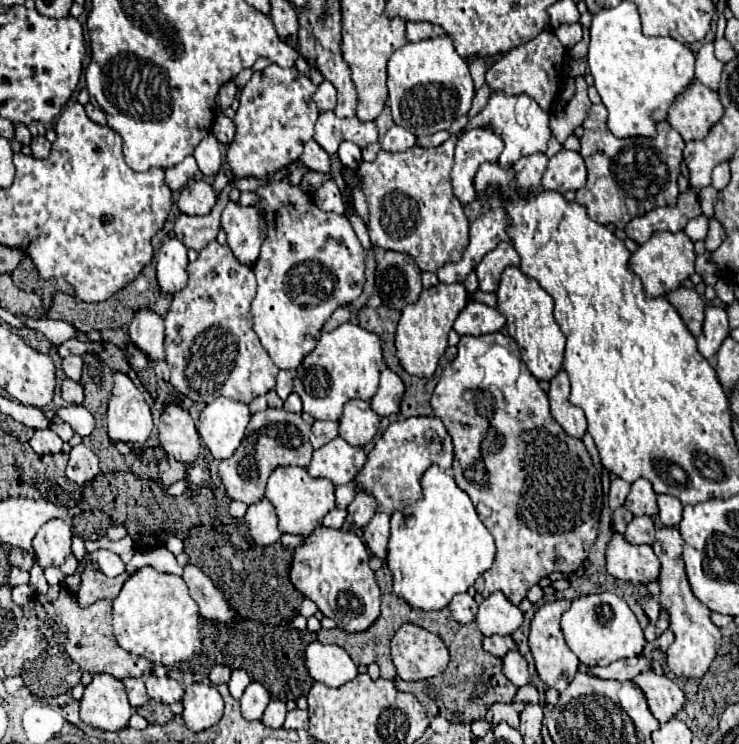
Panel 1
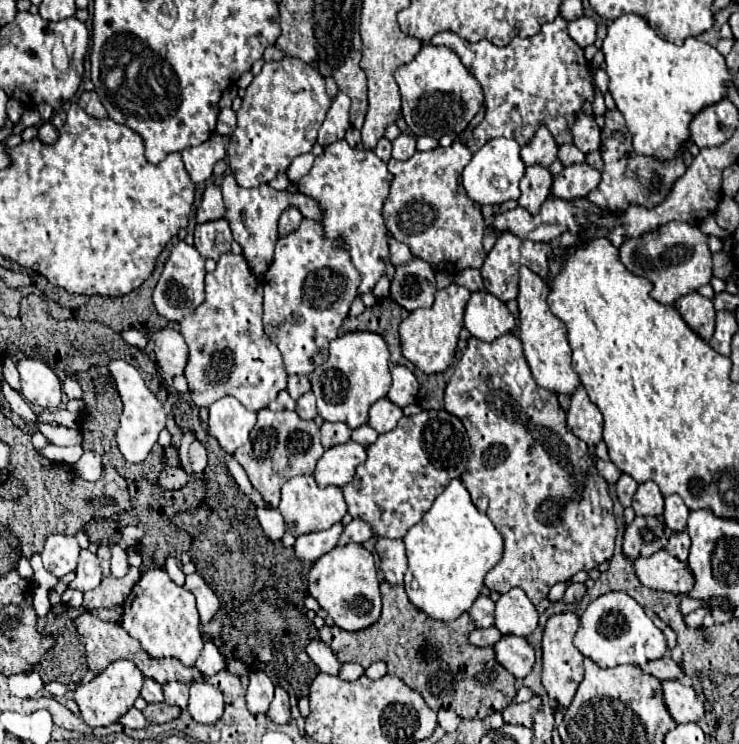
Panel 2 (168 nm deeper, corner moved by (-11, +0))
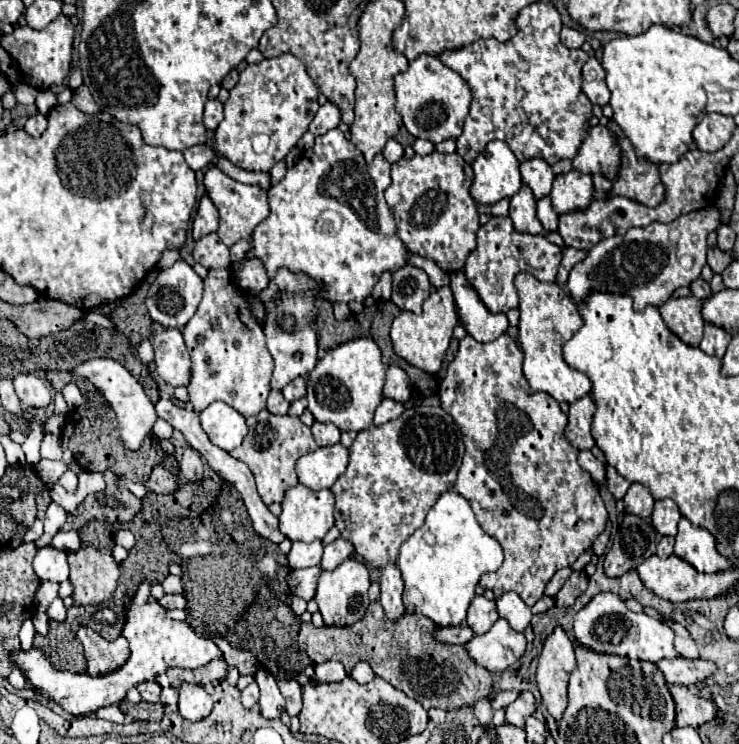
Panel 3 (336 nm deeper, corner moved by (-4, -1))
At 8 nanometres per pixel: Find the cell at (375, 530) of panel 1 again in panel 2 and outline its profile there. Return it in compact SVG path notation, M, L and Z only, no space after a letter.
M377 539L379 569L385 573L385 581L391 585L403 585L403 575L407 571L405 545L401 539Z

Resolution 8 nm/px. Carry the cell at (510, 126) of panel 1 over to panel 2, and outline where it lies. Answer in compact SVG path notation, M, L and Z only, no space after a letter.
M539 127L533 141L521 149L521 159L525 165L543 165L549 167L557 159L557 143L547 131L547 127Z

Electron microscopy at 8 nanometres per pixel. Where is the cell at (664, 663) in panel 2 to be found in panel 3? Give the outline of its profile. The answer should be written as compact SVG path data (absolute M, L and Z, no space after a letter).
M672 658L672 660L660 660L656 662L660 672L664 674L668 684L700 684L704 678L708 678L716 666L706 660L686 660L686 658Z

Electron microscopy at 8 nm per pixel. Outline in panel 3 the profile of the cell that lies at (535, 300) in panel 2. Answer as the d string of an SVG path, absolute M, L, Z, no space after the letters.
M516 274L514 284L520 296L518 342L524 352L524 376L530 392L546 392L558 402L574 402L586 396L592 388L590 380L582 372L572 370L562 358L562 344L580 328L580 314L576 314L574 302L558 284L544 284L532 274Z

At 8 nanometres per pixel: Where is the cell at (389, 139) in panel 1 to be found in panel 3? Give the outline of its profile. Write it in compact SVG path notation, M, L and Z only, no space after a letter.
M390 138L388 142L386 142L386 148L384 148L384 158L390 162L390 164L394 164L394 162L398 162L402 156L404 156L404 148L402 148L402 144L398 142L398 140L394 140L394 138Z

